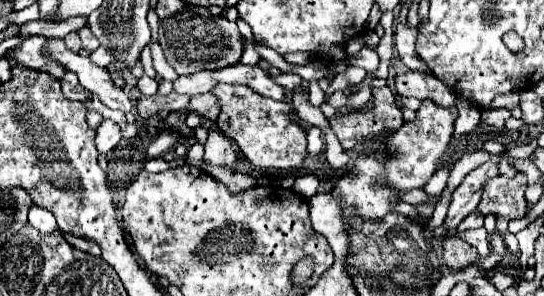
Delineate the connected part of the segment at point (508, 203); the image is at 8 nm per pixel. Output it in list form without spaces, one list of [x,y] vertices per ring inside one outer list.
[[[523,173],[513,178],[495,177],[485,185],[479,209],[487,213],[497,213],[501,219],[521,219],[527,213],[525,192],[528,183]]]

